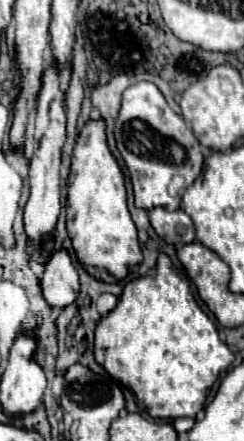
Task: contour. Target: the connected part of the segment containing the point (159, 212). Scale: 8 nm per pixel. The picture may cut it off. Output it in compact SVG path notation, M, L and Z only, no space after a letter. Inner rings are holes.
M152 208L150 210L150 224L154 226L156 234L162 238L162 240L168 240L168 242L178 242L178 244L188 244L194 240L194 226L192 226L192 218L184 212L184 210L174 210L174 212L168 212L164 208ZM178 224L184 224L188 228L186 234L178 236L176 234L176 226Z

